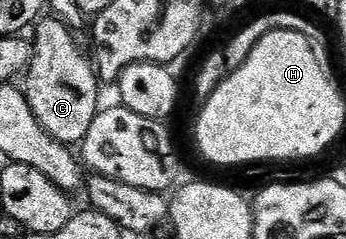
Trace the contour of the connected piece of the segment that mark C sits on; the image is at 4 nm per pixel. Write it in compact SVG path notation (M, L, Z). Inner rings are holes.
M43 17L33 30L30 64L24 74L26 103L32 108L35 120L49 138L63 144L81 143L100 109L100 79L95 67L80 54L73 39L73 31L67 29L59 18Z

